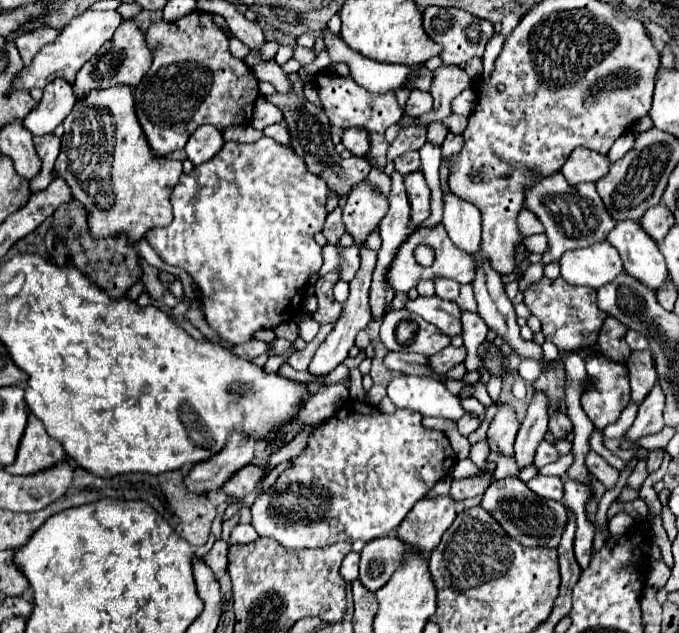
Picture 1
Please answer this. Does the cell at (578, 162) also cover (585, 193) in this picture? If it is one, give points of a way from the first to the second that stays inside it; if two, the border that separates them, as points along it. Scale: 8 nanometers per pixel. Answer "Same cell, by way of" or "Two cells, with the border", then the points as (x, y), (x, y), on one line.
Two cells, with the border (560, 172), (565, 176), (565, 179), (572, 186), (577, 186), (579, 183), (584, 182), (595, 183)

